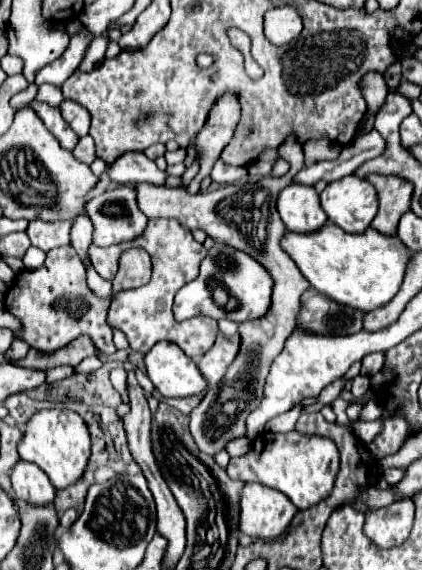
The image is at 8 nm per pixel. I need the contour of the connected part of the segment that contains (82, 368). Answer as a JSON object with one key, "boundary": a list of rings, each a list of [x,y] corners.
{"boundary":[[[91,356],[91,358],[85,358],[79,366],[75,366],[77,374],[89,374],[89,372],[95,372],[97,368],[101,368],[103,362],[97,358],[97,356]]]}

